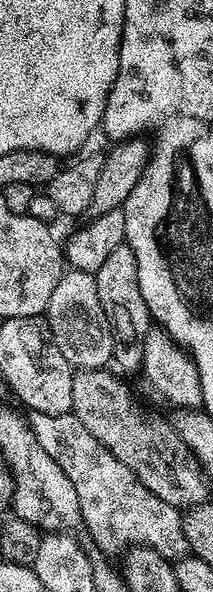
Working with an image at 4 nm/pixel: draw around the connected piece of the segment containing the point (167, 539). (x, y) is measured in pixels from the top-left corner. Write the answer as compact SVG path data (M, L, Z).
M30 412L27 422L32 429L39 447L63 467L63 475L71 479L71 487L75 487L75 495L79 495L79 511L81 512L81 525L89 528L89 537L98 545L100 552L105 555L109 553L121 553L132 550L134 547L144 547L155 550L158 555L166 559L181 559L190 552L189 543L185 538L183 531L183 513L182 510L171 507L171 503L163 503L159 495L151 495L143 483L131 471L131 467L123 467L83 423L73 416L72 412L63 415L43 415L42 413Z

